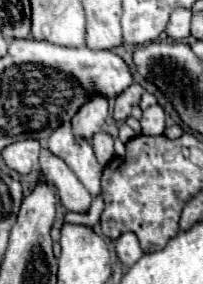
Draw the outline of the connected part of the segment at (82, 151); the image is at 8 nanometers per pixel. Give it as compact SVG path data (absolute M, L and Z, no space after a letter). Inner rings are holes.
M62 124L62 128L54 130L52 136L46 140L46 146L70 166L70 170L78 176L92 198L100 194L102 166L98 164L88 140L78 140L70 132L70 124Z

